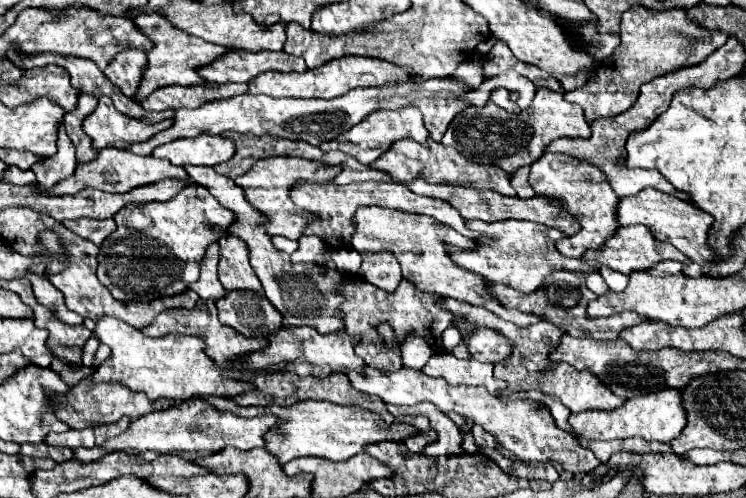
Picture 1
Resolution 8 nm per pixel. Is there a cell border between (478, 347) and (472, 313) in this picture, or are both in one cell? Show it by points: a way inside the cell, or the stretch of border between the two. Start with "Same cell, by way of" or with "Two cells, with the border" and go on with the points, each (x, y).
Two cells, with the border (467, 323), (472, 323), (473, 326), (493, 328), (494, 331), (500, 332), (500, 335), (512, 340), (512, 354), (504, 362), (496, 365)

